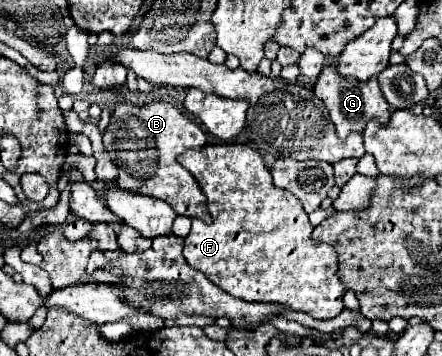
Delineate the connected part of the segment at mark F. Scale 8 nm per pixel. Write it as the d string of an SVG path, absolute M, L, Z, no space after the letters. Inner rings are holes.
M206 144L204 148L186 150L178 156L178 162L198 180L212 216L212 224L192 220L192 230L184 238L184 258L192 268L204 272L224 292L248 302L280 302L292 310L308 312L318 320L330 320L342 312L346 286L336 276L336 252L326 244L312 244L310 234L314 228L300 200L272 184L272 172L254 148L248 144Z

